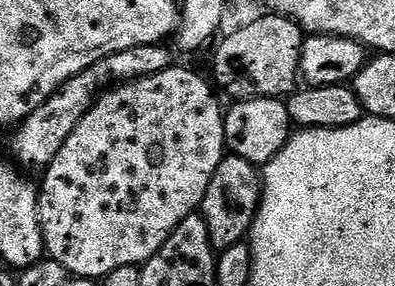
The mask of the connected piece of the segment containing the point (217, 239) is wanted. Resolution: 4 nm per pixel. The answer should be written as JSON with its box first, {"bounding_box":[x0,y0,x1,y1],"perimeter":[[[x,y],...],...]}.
{"bounding_box":[201,154,262,252],"perimeter":[[[224,154],[221,165],[217,165],[217,173],[213,173],[213,181],[209,181],[209,189],[205,189],[201,208],[205,229],[209,229],[209,241],[216,252],[229,249],[248,238],[262,196],[260,168],[236,155]]]}

